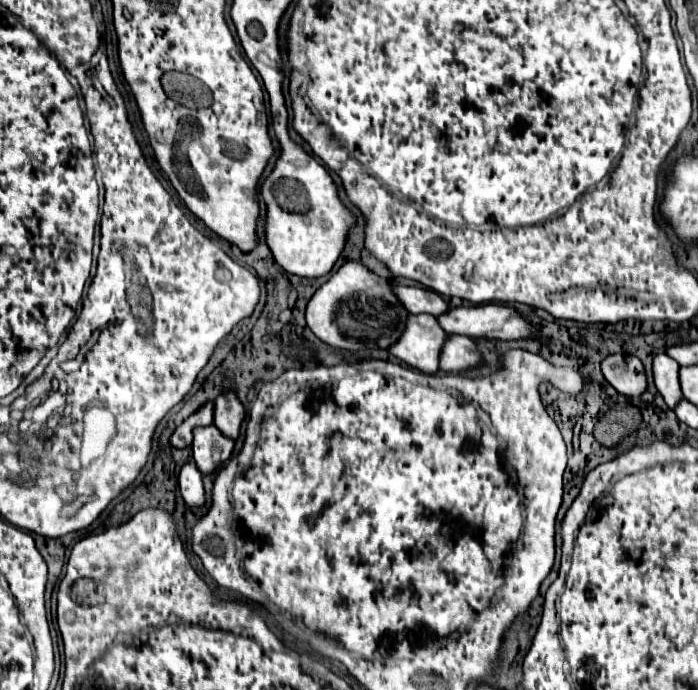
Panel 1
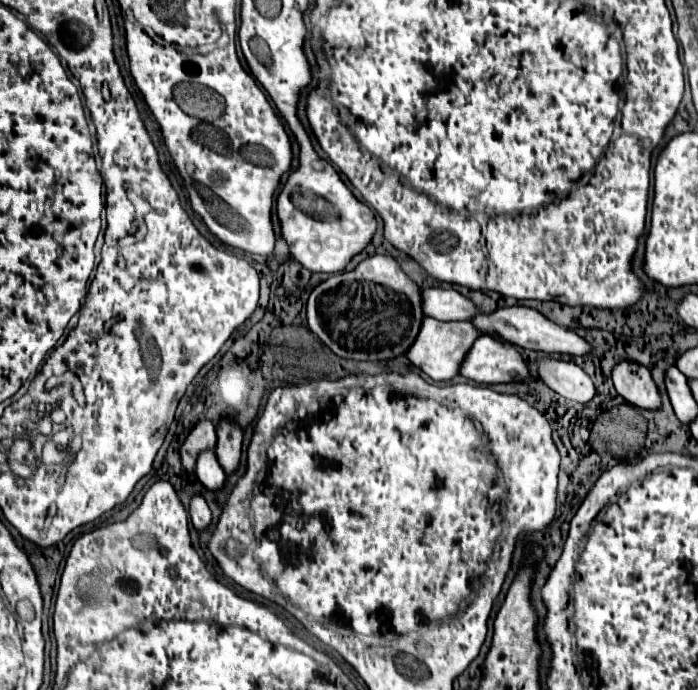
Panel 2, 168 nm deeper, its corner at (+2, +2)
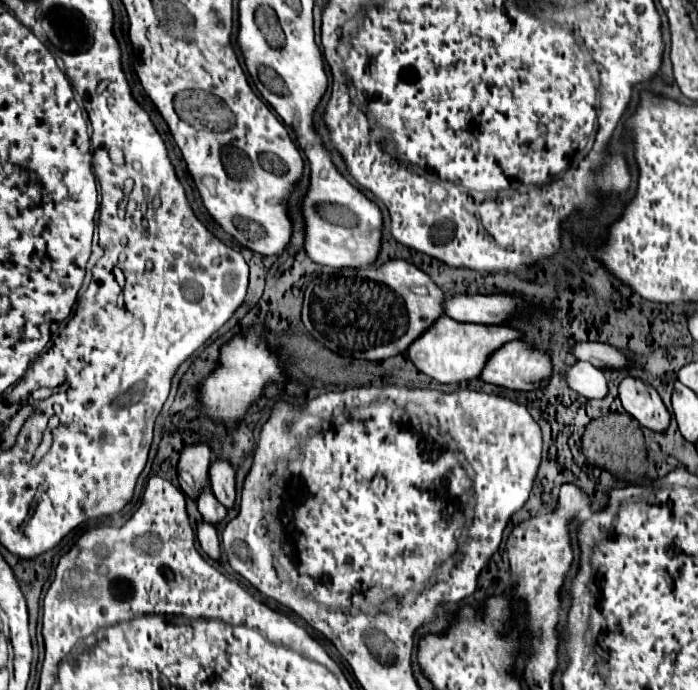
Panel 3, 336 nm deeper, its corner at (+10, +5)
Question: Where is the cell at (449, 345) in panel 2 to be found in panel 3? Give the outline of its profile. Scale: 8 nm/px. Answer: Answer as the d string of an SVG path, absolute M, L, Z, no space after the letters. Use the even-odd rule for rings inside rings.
M438 317L430 331L424 331L410 347L408 355L416 369L438 383L460 383L468 379L476 379L488 359L490 353L512 339L518 339L520 331L504 327L504 325L478 325L478 323L458 323L450 317Z

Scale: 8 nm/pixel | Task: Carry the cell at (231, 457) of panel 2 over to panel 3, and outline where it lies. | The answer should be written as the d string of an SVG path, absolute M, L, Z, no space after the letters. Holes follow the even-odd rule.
M216 459L210 465L210 487L216 495L216 499L224 507L230 509L234 505L236 487L234 487L234 467L232 467L232 463L228 463L224 459Z

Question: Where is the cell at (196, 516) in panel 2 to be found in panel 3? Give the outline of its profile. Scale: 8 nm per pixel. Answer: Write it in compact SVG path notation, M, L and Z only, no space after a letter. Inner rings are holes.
M200 521L196 525L196 537L198 537L198 543L204 549L204 553L218 561L220 559L220 541L218 541L218 533L216 533L214 525Z

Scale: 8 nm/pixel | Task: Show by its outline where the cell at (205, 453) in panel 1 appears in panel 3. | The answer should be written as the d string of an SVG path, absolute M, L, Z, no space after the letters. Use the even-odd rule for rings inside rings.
M210 485L202 487L202 493L198 495L196 503L198 503L198 511L202 513L204 521L208 521L208 523L212 523L212 525L220 523L220 521L226 517L226 507L214 497Z

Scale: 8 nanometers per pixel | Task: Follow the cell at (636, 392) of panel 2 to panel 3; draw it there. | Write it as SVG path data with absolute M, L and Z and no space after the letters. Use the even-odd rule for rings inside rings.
M626 375L618 385L618 397L622 407L636 419L640 425L652 431L664 431L670 423L670 413L664 407L658 391L644 379Z

